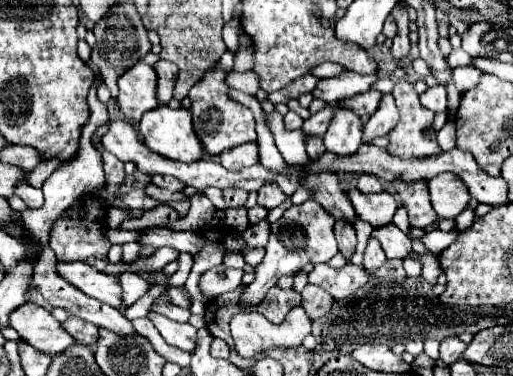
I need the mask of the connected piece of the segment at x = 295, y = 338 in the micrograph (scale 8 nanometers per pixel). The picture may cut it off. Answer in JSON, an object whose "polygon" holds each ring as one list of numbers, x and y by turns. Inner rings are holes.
{"polygon":[[301,306,291,308,291,312,287,314,287,318,281,326,271,324,267,318,263,318,259,312,253,312,253,310,237,312,231,320,231,334,233,334,233,340,235,340,235,350,243,358,253,358,259,352,265,352,267,348,273,348,273,346,285,346,285,348,301,346,303,338,309,332,311,332,311,320,309,320,309,316,305,314,305,310]]}

